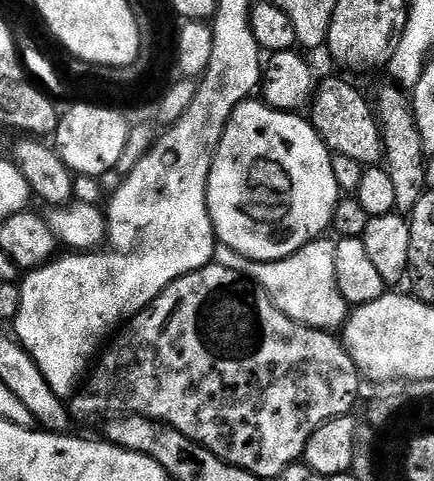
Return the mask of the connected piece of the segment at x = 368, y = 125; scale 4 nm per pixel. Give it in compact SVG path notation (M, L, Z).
M331 77L328 81L320 80L309 105L309 120L334 156L354 159L364 167L378 166L384 160L380 118L372 102L370 105L363 98L363 93L357 86L350 85L339 77Z

